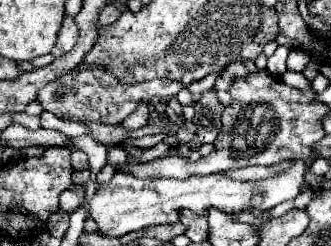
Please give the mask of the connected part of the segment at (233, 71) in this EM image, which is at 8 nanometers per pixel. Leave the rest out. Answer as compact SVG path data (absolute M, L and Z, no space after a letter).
M231 63L231 65L217 77L215 87L217 87L219 91L229 91L231 85L233 85L237 79L245 79L245 77L249 77L247 67L245 67L243 63Z

